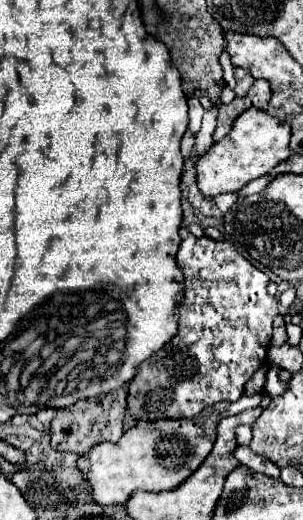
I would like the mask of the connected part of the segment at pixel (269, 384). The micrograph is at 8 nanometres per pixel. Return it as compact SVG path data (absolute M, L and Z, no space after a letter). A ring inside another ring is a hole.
M271 365L269 371L267 371L267 377L265 377L263 391L265 391L269 397L275 397L275 395L283 393L285 389L287 389L287 385L279 381L279 367L277 367L277 365Z

